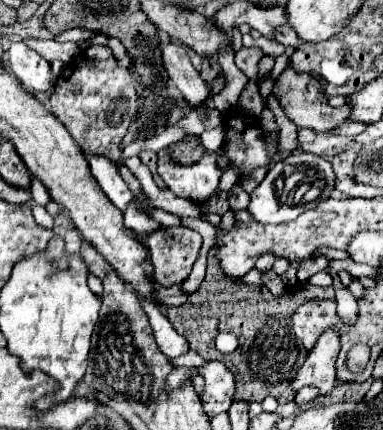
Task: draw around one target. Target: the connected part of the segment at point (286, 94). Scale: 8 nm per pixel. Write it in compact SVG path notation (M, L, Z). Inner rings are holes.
M289 66L277 78L277 82L273 86L273 94L279 98L287 116L299 128L309 128L309 130L319 132L319 134L333 132L341 124L345 124L351 116L351 110L353 110L349 104L341 106L341 108L329 106L329 102L327 102L329 96L325 96L325 92L321 92L321 84L317 84L317 80L313 80L313 76L305 76L305 72L293 72L293 68L289 68Z

